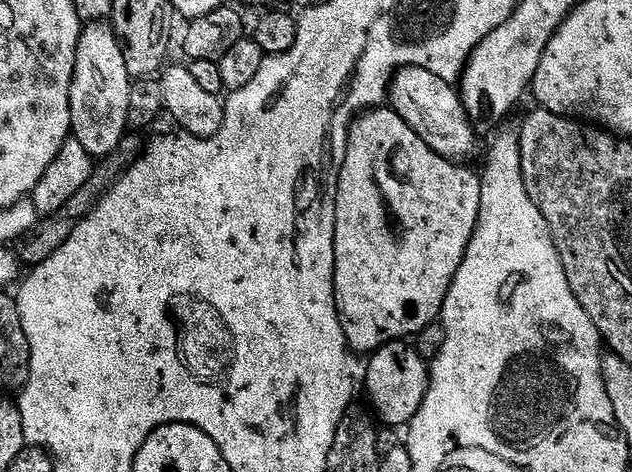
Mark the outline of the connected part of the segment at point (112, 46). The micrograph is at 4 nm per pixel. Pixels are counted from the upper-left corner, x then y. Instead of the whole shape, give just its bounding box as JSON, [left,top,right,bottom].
[70,23,133,158]

